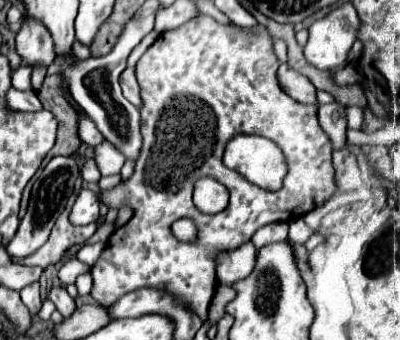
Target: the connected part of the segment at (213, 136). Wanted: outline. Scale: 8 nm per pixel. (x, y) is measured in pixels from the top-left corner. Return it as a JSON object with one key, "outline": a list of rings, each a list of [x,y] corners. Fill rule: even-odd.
{"outline":[[[196,17],[188,23],[184,23],[182,27],[178,29],[172,29],[172,31],[166,31],[162,33],[156,43],[144,53],[144,57],[140,57],[140,61],[136,63],[136,79],[138,79],[138,85],[140,85],[140,91],[142,91],[142,137],[144,137],[144,145],[142,145],[142,153],[136,161],[136,169],[132,173],[132,177],[126,181],[126,183],[120,183],[118,187],[110,189],[110,191],[104,191],[102,193],[102,201],[108,205],[108,207],[122,207],[124,203],[128,203],[134,211],[132,219],[122,225],[120,229],[116,229],[110,237],[108,237],[108,243],[106,243],[106,249],[102,251],[100,259],[94,263],[92,267],[92,279],[94,279],[94,287],[92,287],[92,297],[94,301],[98,301],[100,305],[112,305],[114,301],[118,301],[118,297],[130,293],[130,291],[136,291],[136,289],[142,289],[142,287],[154,287],[154,289],[162,289],[164,293],[176,297],[176,299],[182,299],[184,307],[188,311],[192,311],[194,315],[198,315],[202,321],[208,319],[208,305],[216,293],[216,287],[218,287],[218,281],[216,281],[216,255],[222,253],[222,251],[232,251],[244,243],[250,241],[250,237],[256,233],[256,229],[260,229],[262,225],[268,225],[268,223],[274,223],[274,221],[292,221],[292,219],[298,219],[302,215],[306,215],[308,211],[316,209],[318,205],[322,205],[324,201],[328,201],[334,191],[336,191],[336,183],[334,183],[334,167],[332,167],[332,149],[330,149],[330,141],[326,141],[326,133],[322,133],[322,129],[318,129],[318,119],[316,119],[316,105],[302,105],[302,103],[296,103],[292,97],[288,97],[282,87],[278,85],[278,79],[276,79],[276,71],[278,71],[278,57],[274,55],[274,47],[272,47],[272,37],[268,35],[266,27],[252,27],[252,29],[242,29],[242,27],[236,27],[236,25],[220,25],[216,23],[212,17]],[[236,133],[254,133],[254,135],[260,135],[260,137],[268,137],[270,141],[274,141],[284,157],[286,157],[286,165],[288,165],[288,173],[282,181],[282,189],[278,191],[262,191],[262,189],[244,189],[244,187],[228,187],[228,169],[224,167],[222,163],[222,153],[224,153],[224,147],[226,143],[236,135]],[[200,177],[214,177],[216,181],[220,181],[222,185],[228,187],[230,191],[230,203],[224,211],[216,213],[216,215],[206,215],[202,211],[196,209],[196,205],[192,203],[192,189],[194,189],[194,183],[200,179]],[[178,219],[192,219],[196,229],[198,229],[198,235],[192,243],[184,243],[184,241],[178,241],[172,233],[172,223],[178,221]]]}

